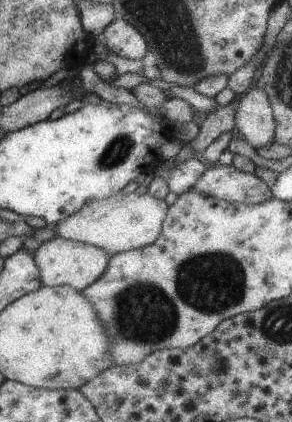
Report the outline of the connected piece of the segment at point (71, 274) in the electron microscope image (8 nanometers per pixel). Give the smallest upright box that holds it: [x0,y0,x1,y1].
[33,236,111,292]

